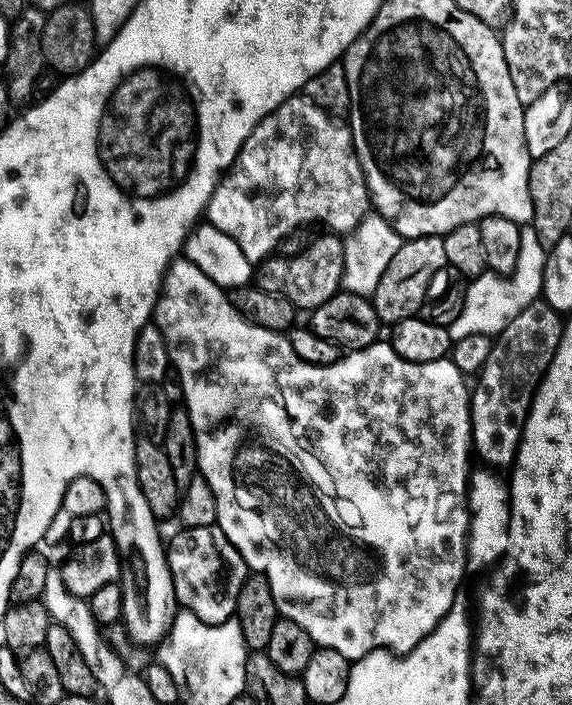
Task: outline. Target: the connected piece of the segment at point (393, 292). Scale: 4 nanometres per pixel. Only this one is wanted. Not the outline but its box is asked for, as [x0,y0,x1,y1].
[370,236,447,326]

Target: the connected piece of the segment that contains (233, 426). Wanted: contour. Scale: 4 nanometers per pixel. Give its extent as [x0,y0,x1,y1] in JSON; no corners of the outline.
[154,258,474,662]

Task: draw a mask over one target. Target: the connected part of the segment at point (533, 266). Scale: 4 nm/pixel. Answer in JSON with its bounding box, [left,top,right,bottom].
[447,226,548,341]

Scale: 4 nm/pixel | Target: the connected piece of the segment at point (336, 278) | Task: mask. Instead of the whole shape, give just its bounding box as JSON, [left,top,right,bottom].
[255,234,344,310]

